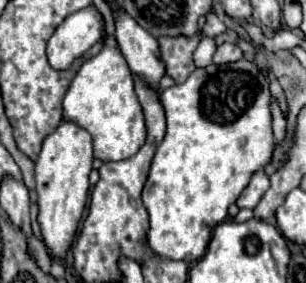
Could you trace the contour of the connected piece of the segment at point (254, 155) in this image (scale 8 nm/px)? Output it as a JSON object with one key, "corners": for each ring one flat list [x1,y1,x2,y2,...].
{"corners":[[239,59,227,65,209,65,195,69,185,83,161,91,161,103,167,117,165,139,157,145,149,179,143,189,143,203,149,213,149,245,159,257,197,261,205,255,215,225,227,219,227,209,237,201,251,181,251,175,263,169,275,149,271,127,271,93,265,75,253,61]]}

